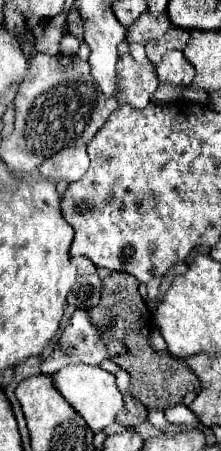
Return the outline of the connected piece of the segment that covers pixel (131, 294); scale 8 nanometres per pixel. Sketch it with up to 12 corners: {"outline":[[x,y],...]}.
{"outline":[[98,268],[92,324],[132,396],[166,410],[200,380],[156,352],[152,316],[132,274]]}

